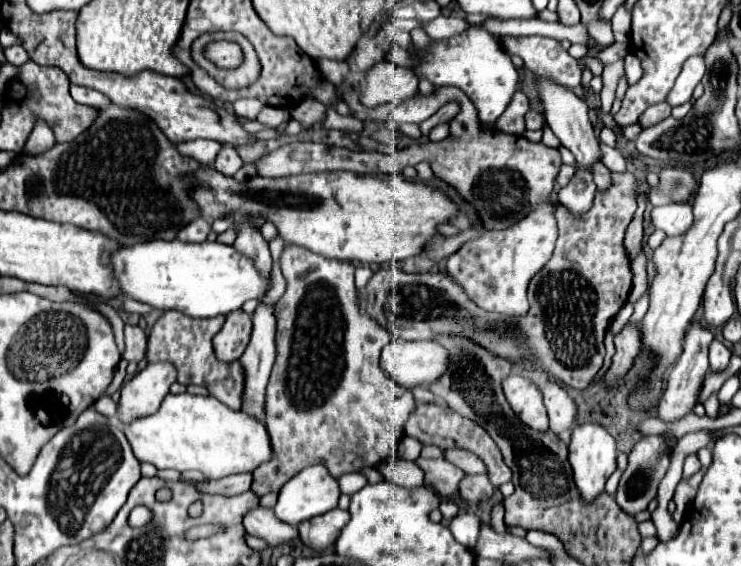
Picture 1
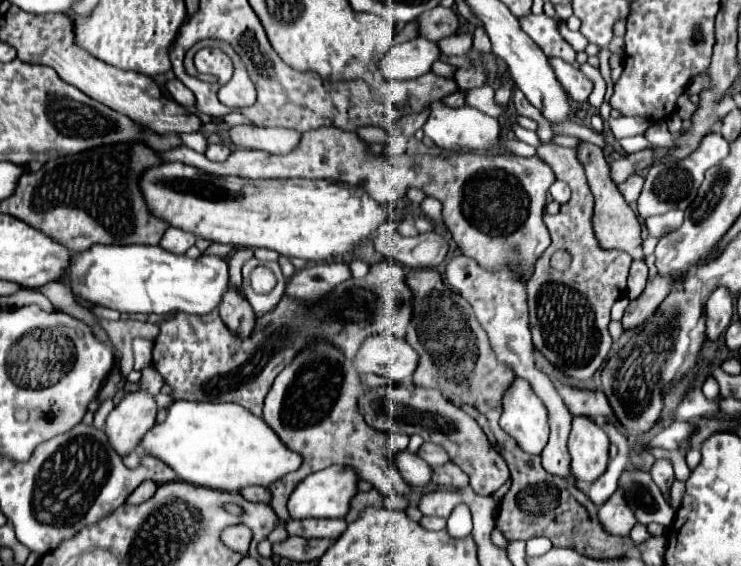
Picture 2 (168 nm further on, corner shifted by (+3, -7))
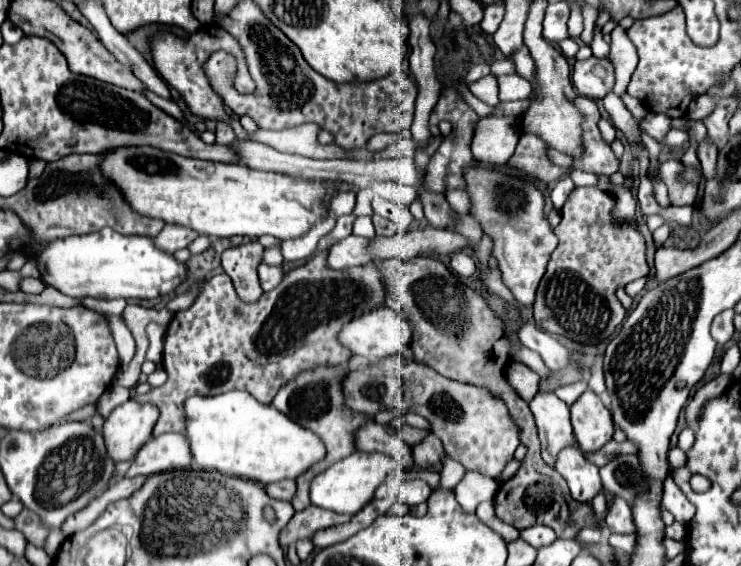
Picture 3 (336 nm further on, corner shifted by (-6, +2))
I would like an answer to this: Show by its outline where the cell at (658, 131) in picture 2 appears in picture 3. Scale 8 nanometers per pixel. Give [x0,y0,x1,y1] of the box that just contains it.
[697,140,718,178]

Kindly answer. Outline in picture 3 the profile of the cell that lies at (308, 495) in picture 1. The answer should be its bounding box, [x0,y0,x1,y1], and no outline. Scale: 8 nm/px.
[310,450,400,516]

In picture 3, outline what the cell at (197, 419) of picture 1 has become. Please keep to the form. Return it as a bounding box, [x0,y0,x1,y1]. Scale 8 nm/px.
[184,390,326,484]

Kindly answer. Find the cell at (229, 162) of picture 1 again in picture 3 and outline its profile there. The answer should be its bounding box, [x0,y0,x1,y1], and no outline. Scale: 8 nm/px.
[216,122,236,144]

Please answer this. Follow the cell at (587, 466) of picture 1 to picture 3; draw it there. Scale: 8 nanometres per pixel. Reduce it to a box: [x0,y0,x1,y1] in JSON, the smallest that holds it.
[570,390,614,454]

